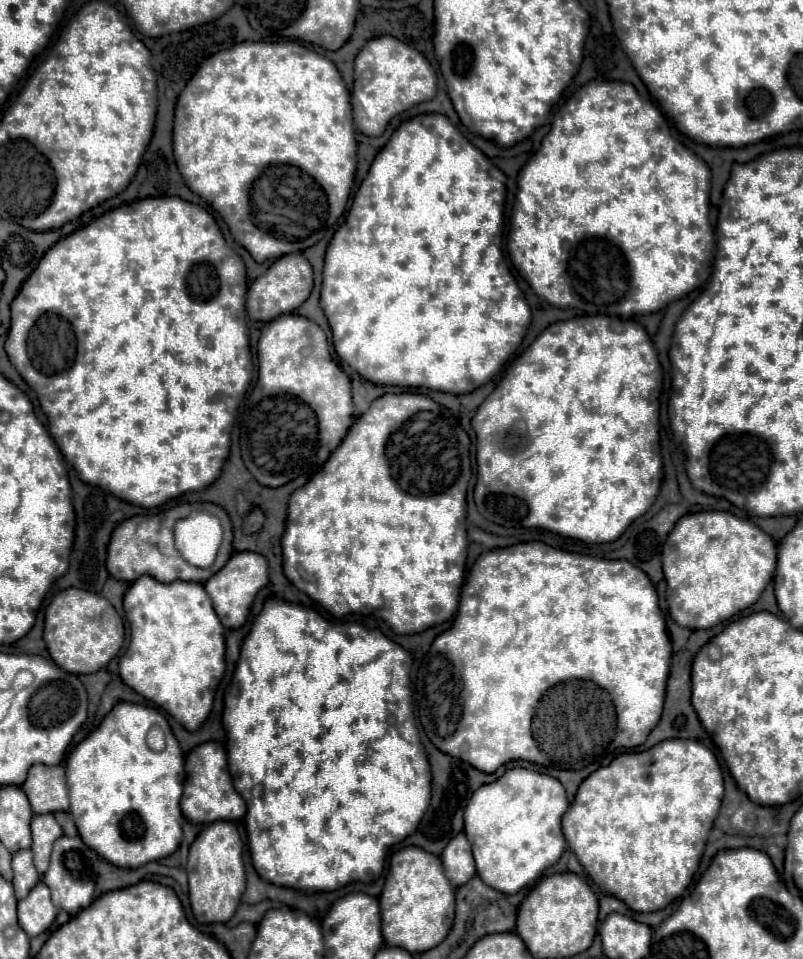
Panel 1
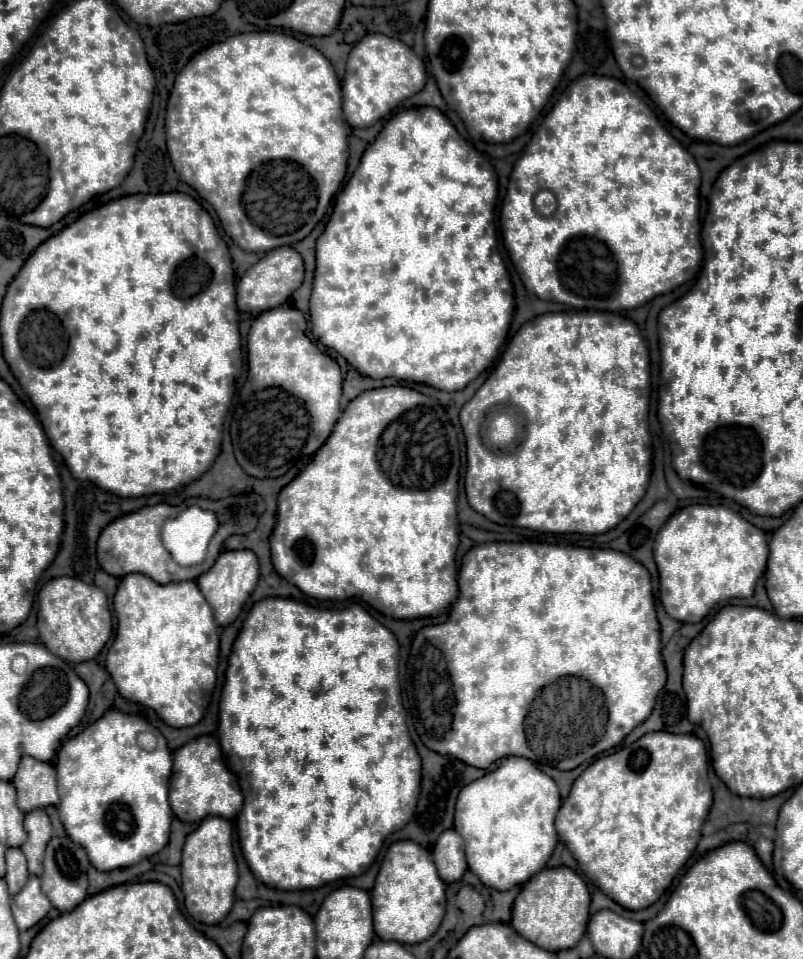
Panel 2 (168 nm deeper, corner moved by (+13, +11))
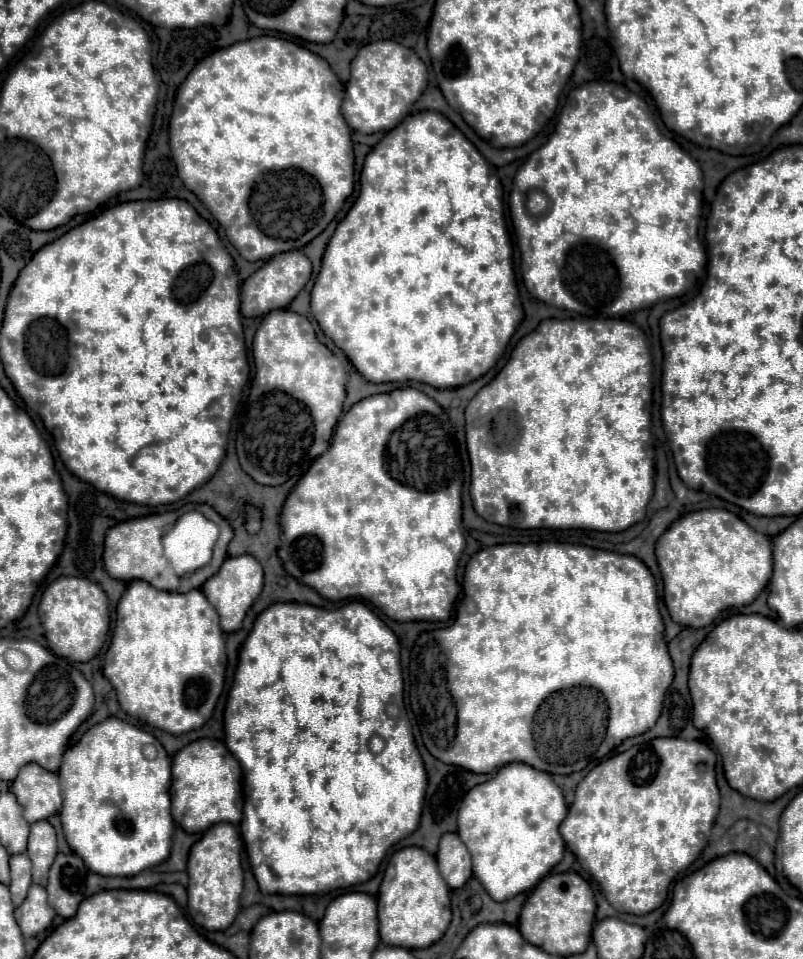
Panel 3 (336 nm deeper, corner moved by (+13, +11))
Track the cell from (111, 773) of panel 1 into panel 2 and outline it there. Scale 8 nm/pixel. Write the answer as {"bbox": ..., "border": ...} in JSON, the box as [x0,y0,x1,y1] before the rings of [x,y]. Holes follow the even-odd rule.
{"bbox":[56,710,172,872],"border":[[[108,710],[98,722],[94,722],[90,728],[82,730],[76,738],[70,738],[68,742],[62,744],[58,756],[56,756],[56,772],[58,772],[58,794],[62,798],[60,806],[58,806],[58,812],[60,812],[60,820],[68,832],[70,838],[74,838],[74,842],[78,842],[88,858],[90,858],[90,864],[100,870],[100,872],[110,872],[110,870],[116,870],[116,868],[128,868],[128,866],[134,866],[138,864],[140,860],[160,852],[166,844],[168,844],[168,836],[170,836],[170,822],[172,822],[172,810],[170,810],[170,804],[168,804],[168,780],[170,780],[170,768],[172,768],[172,752],[168,750],[166,746],[166,740],[164,736],[154,728],[150,726],[142,716],[132,716],[132,714],[122,714],[118,710]],[[142,730],[152,730],[158,738],[158,748],[154,752],[146,752],[142,750],[138,744],[136,744],[136,736],[138,732]]]}

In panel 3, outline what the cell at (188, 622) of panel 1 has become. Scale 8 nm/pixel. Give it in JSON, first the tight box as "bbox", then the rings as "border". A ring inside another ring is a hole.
{"bbox":[104,580,226,734],"border":[[[132,580],[126,588],[126,592],[122,594],[118,608],[116,608],[116,626],[112,632],[112,644],[106,652],[106,660],[104,660],[104,676],[112,682],[112,686],[116,688],[116,696],[120,702],[120,708],[130,714],[136,716],[140,720],[146,720],[148,724],[162,728],[170,734],[184,734],[190,730],[200,728],[214,712],[214,706],[218,702],[218,696],[222,694],[224,688],[224,672],[226,672],[226,646],[224,646],[224,632],[218,624],[218,614],[214,610],[214,606],[208,602],[208,598],[200,592],[200,590],[192,590],[188,594],[184,592],[166,592],[166,590],[156,590],[154,586],[150,586],[148,582],[142,580]]]}

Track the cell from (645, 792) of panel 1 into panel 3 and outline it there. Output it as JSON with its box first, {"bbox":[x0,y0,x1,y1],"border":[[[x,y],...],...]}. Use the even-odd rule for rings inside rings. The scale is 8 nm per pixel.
{"bbox":[560,738,720,914],"border":[[[654,738],[594,766],[576,786],[574,802],[560,824],[560,834],[582,868],[600,884],[606,900],[620,912],[648,914],[662,906],[676,874],[704,850],[720,806],[716,754],[700,740]]]}

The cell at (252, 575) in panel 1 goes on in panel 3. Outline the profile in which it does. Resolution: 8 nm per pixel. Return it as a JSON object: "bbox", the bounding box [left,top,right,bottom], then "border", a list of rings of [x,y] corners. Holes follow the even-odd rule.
{"bbox":[202,554,264,632],"border":[[[250,554],[228,556],[224,560],[224,564],[220,566],[220,570],[212,578],[208,578],[204,582],[202,592],[206,594],[206,598],[210,598],[210,604],[218,610],[218,616],[220,616],[220,622],[222,622],[222,630],[224,632],[234,632],[234,630],[238,630],[242,626],[242,620],[246,616],[246,610],[252,606],[252,602],[260,594],[262,584],[264,584],[262,566]]]}

